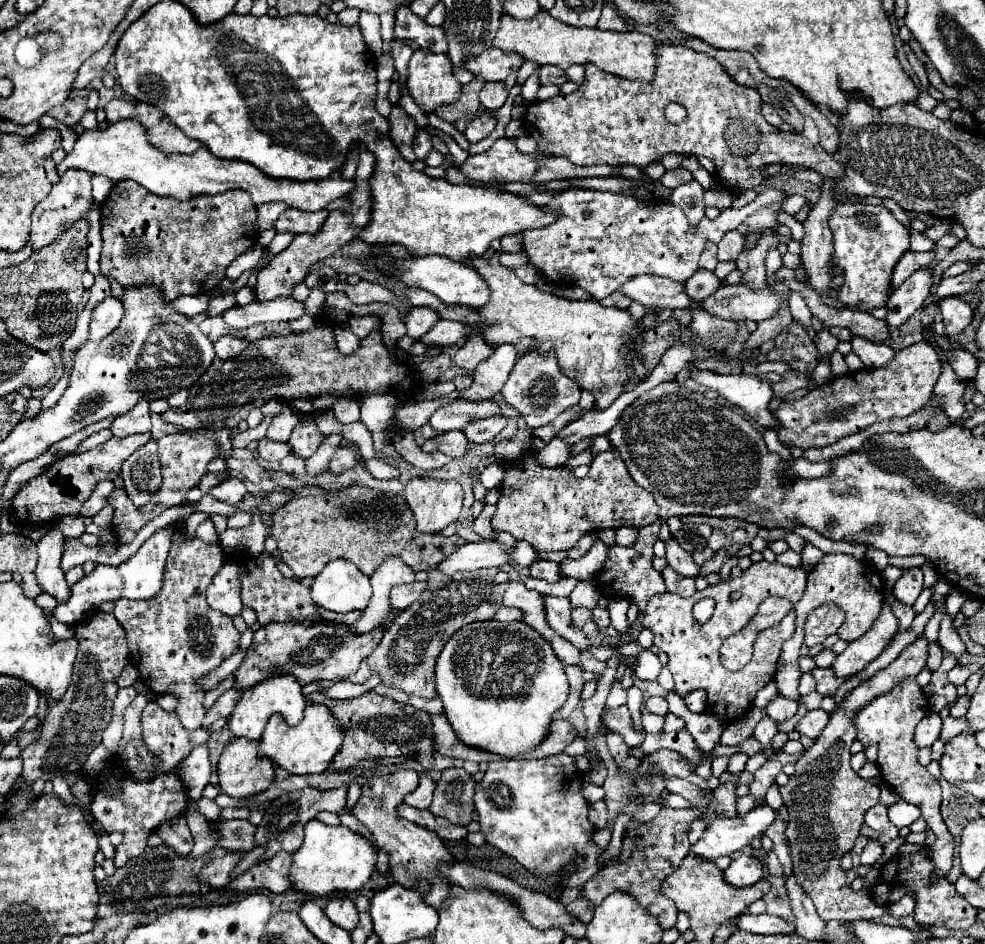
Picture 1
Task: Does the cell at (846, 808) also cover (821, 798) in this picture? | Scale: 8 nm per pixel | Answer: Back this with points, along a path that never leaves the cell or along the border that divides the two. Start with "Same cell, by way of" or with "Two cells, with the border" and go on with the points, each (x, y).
Same cell, by way of (834, 799)

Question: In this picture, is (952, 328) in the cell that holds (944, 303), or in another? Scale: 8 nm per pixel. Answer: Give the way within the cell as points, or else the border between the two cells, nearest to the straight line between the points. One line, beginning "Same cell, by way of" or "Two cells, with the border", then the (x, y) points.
Same cell, by way of (955, 316)

